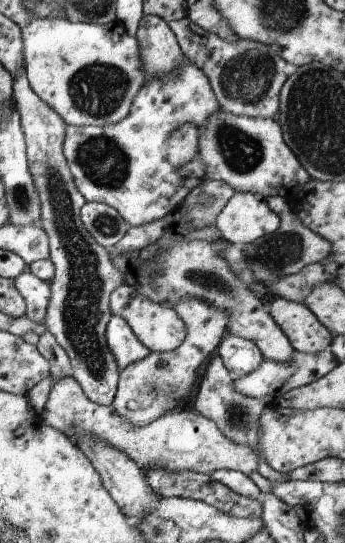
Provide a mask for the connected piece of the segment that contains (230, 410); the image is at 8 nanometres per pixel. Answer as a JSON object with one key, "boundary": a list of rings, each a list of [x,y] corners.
{"boundary":[[[216,353],[210,361],[207,361],[204,375],[198,381],[198,389],[194,395],[194,409],[206,419],[216,424],[220,433],[227,437],[228,440],[237,443],[238,445],[248,446],[257,455],[257,473],[269,482],[284,482],[288,474],[274,471],[266,465],[266,462],[261,458],[261,454],[257,449],[257,429],[259,428],[259,417],[263,409],[267,407],[261,401],[249,398],[248,396],[238,393],[232,385],[233,377],[227,372],[223,366],[220,357]]]}

